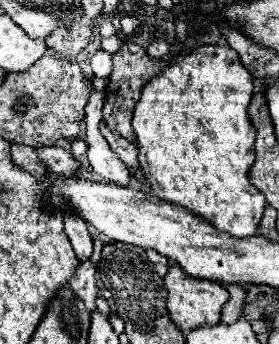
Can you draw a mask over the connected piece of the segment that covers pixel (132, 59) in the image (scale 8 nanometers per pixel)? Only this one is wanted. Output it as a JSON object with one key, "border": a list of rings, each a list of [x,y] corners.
{"border":[[[119,32],[119,38],[123,40],[121,48],[117,50],[117,54],[113,56],[113,72],[109,76],[109,84],[105,88],[105,108],[103,108],[103,118],[107,122],[107,126],[115,132],[119,132],[125,140],[129,142],[137,142],[137,136],[131,128],[131,114],[133,114],[133,108],[141,96],[141,88],[153,78],[157,76],[167,64],[171,64],[171,58],[167,60],[153,60],[147,56],[147,52],[137,46],[135,42],[131,42],[131,36],[125,36],[123,32]]]}

